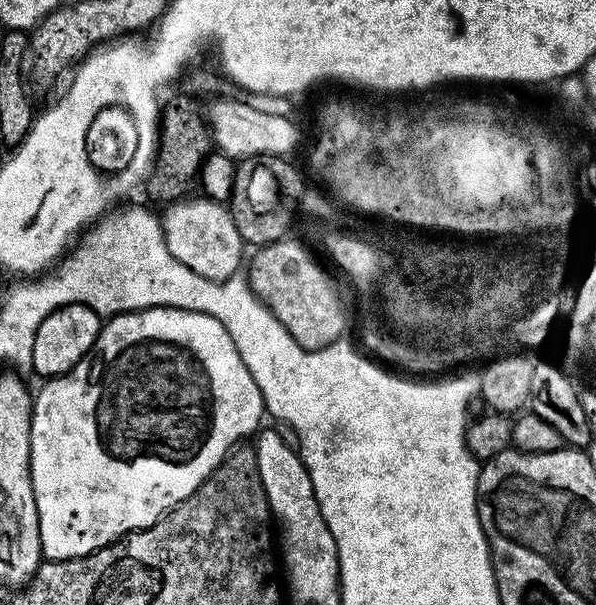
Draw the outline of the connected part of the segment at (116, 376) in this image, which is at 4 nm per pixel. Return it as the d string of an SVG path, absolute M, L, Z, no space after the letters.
M153 308L113 316L103 326L98 348L87 363L77 365L63 377L45 380L43 385L44 390L35 394L33 406L32 486L38 507L40 551L49 561L73 561L76 557L85 557L119 541L121 537L127 537L135 530L155 525L165 513L185 501L224 462L224 458L243 442L240 441L243 437L251 438L261 428L260 420L266 417L258 383L254 383L246 363L242 363L242 355L238 355L238 349L226 327L207 314L191 313L188 310Z

